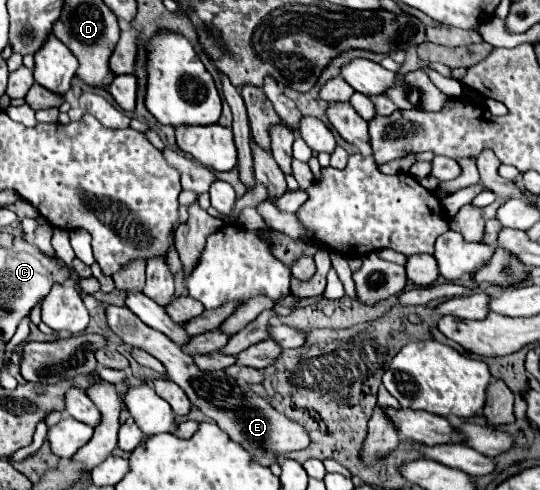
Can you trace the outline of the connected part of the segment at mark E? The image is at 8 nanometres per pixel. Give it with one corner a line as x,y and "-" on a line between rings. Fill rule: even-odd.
108,306
106,316
116,336
120,336
126,344
142,348
154,358
158,358
166,366
168,378
186,392
190,402
202,414
214,420
230,436
232,442
244,446
244,450
248,450
252,458
256,458
256,462
260,462
262,466
272,466
274,462
288,458
290,452
304,450
310,444
308,432
300,424
288,420
288,416
284,414
278,414
278,410
274,410
274,406
266,398
252,392
248,384
238,384
234,378
228,378
224,370
200,370
190,354
182,352
182,348
176,346
172,340
164,338
164,334
146,326
128,308

